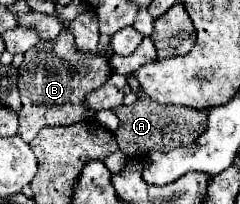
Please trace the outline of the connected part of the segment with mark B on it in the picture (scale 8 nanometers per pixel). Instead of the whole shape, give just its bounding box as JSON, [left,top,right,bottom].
[18,27,112,143]

